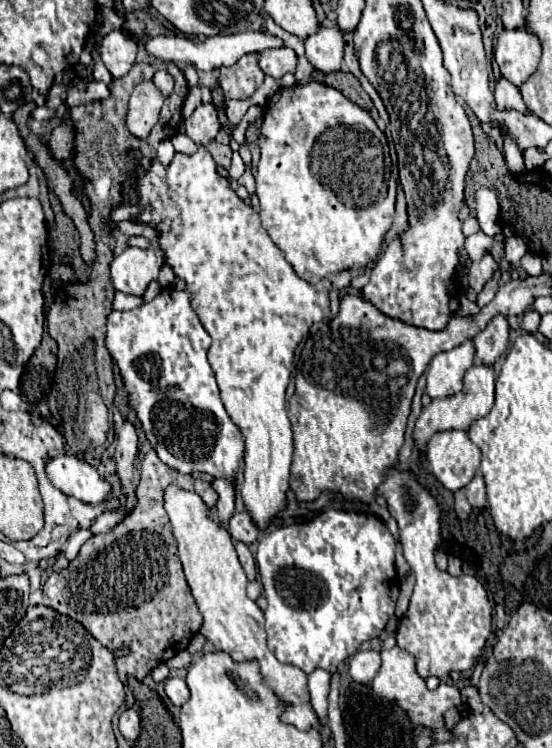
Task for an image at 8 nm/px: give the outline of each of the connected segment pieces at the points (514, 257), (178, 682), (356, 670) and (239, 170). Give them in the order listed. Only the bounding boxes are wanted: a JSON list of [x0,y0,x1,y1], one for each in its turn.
[[505,235,527,265],[165,677,189,707],[349,651,381,685],[229,153,245,181]]

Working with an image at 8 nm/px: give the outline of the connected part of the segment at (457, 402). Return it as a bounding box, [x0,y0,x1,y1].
[413,365,495,451]

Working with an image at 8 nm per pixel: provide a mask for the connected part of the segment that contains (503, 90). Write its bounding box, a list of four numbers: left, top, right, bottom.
[495,79,533,115]

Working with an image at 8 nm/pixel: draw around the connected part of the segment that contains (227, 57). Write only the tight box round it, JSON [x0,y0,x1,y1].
[143,31,283,71]

